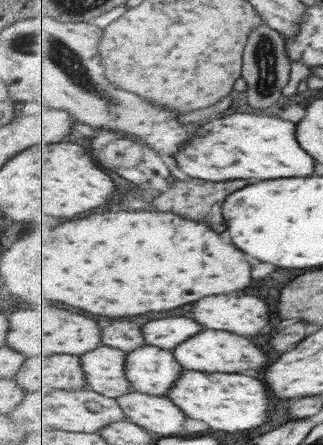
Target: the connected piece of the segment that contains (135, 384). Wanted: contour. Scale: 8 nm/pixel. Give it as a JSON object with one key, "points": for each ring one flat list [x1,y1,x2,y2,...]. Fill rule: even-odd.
{"points":[[145,345,127,355,127,378,131,380,132,391,155,396,168,396,169,389,181,377,185,368,175,360,171,350,161,350,158,346]]}

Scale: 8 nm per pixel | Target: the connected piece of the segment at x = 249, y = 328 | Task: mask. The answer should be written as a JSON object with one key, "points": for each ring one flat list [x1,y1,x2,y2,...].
{"points":[[205,296,193,306,193,318,205,328,259,336,271,324,271,308,257,296]]}

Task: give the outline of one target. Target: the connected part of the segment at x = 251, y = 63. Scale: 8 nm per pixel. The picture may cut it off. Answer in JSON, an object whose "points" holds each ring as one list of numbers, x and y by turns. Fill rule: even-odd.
{"points":[[269,25,259,26,257,30,251,30,249,38,251,44,245,52,242,76,248,84,248,102,257,110,269,110,284,96,283,90,292,76,292,62,287,55,285,38,278,30]]}

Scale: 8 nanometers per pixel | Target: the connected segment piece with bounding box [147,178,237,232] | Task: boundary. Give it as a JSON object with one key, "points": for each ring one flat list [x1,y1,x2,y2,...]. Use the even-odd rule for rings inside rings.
{"points":[[191,178,185,180,175,180,171,187,169,187,164,193,153,194,147,192,147,196,151,198,153,196,153,206,159,208,161,212,175,212,179,216,185,216,187,220,197,220,197,222,205,222,209,224,213,230,217,232,225,232,227,226,225,226,225,220,223,220,223,214,221,214,221,208,223,208,223,202,229,194,237,192,235,190,235,184,231,180,227,182,211,182,203,179]]}

